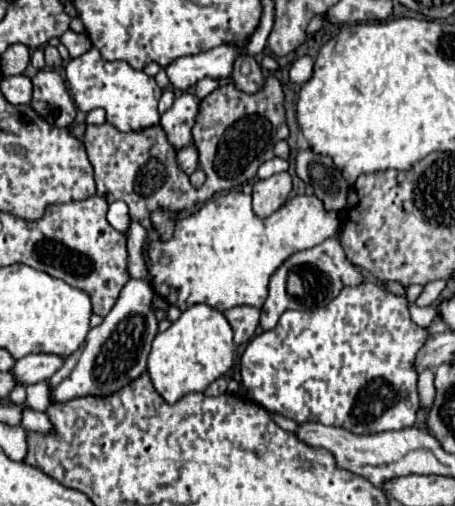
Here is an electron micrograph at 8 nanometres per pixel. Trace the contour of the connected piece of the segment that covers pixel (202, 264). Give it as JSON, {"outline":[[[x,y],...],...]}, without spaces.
{"outline":[[[229,191],[227,193],[219,193],[213,197],[209,203],[205,203],[199,211],[195,211],[195,213],[191,213],[189,217],[183,217],[181,219],[181,223],[177,223],[179,225],[179,229],[175,231],[175,237],[171,239],[171,241],[167,241],[167,243],[161,243],[159,241],[159,249],[171,249],[171,253],[159,253],[159,259],[161,259],[161,255],[167,255],[169,257],[169,265],[167,267],[163,267],[161,265],[161,261],[155,261],[155,257],[149,257],[151,259],[151,269],[149,269],[149,273],[151,273],[151,281],[153,281],[153,287],[155,287],[155,291],[163,297],[163,299],[167,299],[171,305],[175,305],[175,307],[179,307],[181,311],[185,311],[185,309],[189,309],[191,305],[195,305],[195,303],[205,303],[205,305],[209,305],[209,307],[213,307],[213,309],[219,309],[219,311],[225,311],[225,309],[231,309],[231,307],[237,307],[237,305],[253,305],[253,307],[263,307],[263,301],[267,299],[267,285],[269,285],[269,277],[273,275],[273,271],[287,259],[287,257],[291,257],[293,253],[297,253],[297,251],[303,251],[303,249],[309,249],[309,247],[315,247],[315,245],[319,245],[319,243],[323,243],[325,239],[329,239],[329,237],[335,237],[337,235],[337,229],[339,229],[339,215],[333,211],[325,211],[325,207],[323,207],[323,203],[317,199],[317,197],[307,197],[307,195],[303,195],[303,197],[293,197],[291,201],[287,201],[281,209],[277,209],[271,217],[267,217],[267,219],[259,219],[255,213],[253,213],[253,209],[251,209],[251,195],[245,195],[242,191]]]}

